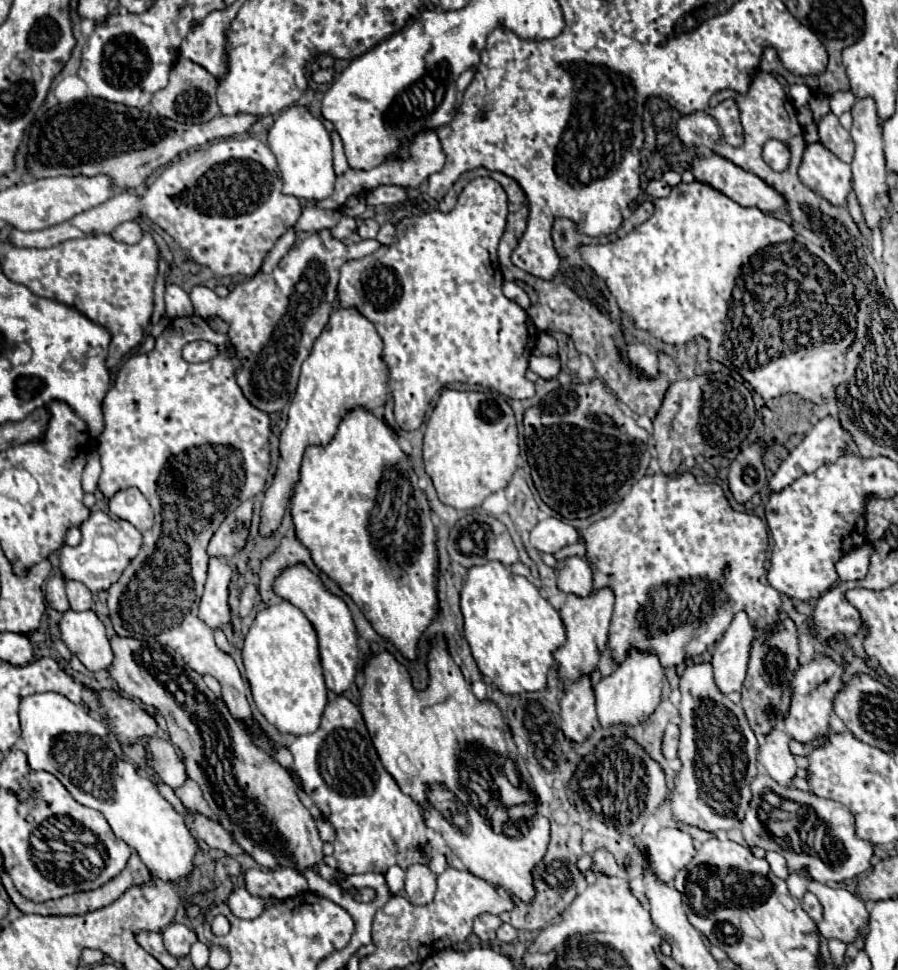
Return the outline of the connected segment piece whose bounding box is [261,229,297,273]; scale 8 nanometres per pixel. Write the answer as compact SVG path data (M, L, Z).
M289 229L285 235L281 235L279 237L279 241L275 243L275 247L269 251L269 255L265 257L265 261L263 261L263 267L261 267L261 271L263 273L271 273L273 271L273 267L275 267L275 263L279 263L279 259L291 249L291 245L295 243L295 231L293 229Z

